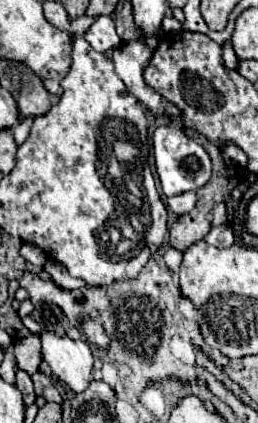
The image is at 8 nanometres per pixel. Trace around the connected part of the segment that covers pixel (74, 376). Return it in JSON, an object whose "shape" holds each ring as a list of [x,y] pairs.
{"shape":[[[41,333],[43,359],[49,363],[53,375],[65,381],[71,391],[81,393],[91,381],[93,355],[85,341],[73,341],[69,337],[57,337],[51,333]]]}

